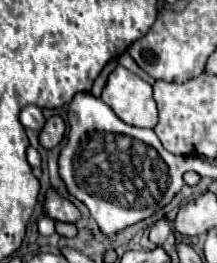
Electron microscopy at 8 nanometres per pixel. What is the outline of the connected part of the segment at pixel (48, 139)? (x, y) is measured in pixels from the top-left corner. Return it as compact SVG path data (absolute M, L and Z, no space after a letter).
M52 116L52 118L48 118L44 130L40 132L40 144L42 144L46 150L50 150L50 148L54 148L56 144L62 142L64 134L66 134L66 124L64 124L64 120L62 120L60 116Z

